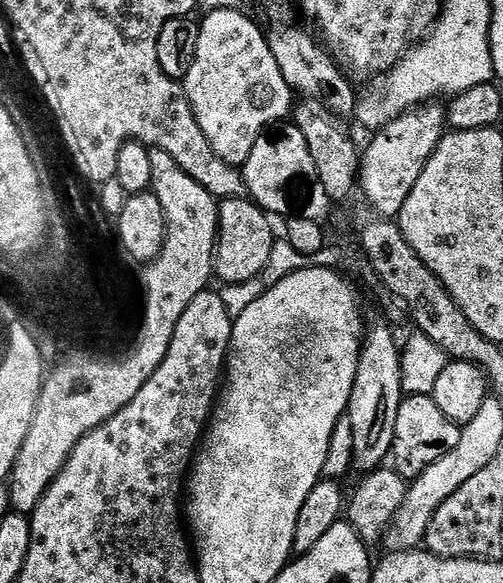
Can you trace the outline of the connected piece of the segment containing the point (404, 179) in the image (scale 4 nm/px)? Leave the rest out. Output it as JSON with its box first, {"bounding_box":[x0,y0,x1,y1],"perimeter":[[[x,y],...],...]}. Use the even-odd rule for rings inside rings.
{"bounding_box":[359,102,446,218],"perimeter":[[[429,102],[418,104],[408,109],[398,118],[375,133],[376,136],[363,149],[360,157],[359,183],[364,188],[364,196],[380,218],[399,217],[402,206],[406,206],[406,198],[410,198],[410,190],[414,190],[414,182],[430,162],[440,139],[446,134],[446,108],[443,103]]]}

